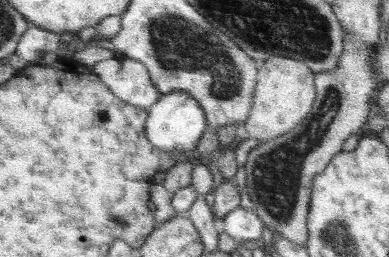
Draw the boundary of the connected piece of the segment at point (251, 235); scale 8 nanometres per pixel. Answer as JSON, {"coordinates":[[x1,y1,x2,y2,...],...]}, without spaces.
{"coordinates":[[239,207,220,221,220,232,226,233,237,241,255,241,261,239,265,222,255,210,246,211]]}

